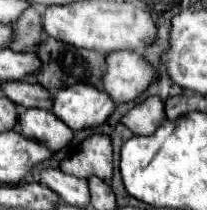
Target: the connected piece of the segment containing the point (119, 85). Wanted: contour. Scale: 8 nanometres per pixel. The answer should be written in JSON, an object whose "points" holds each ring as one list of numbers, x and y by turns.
{"points":[[123,49,107,53,105,63,107,67,101,79,103,91,115,103,133,101,139,93,147,89,147,85,155,77,155,71,143,61,143,57,137,51]]}

